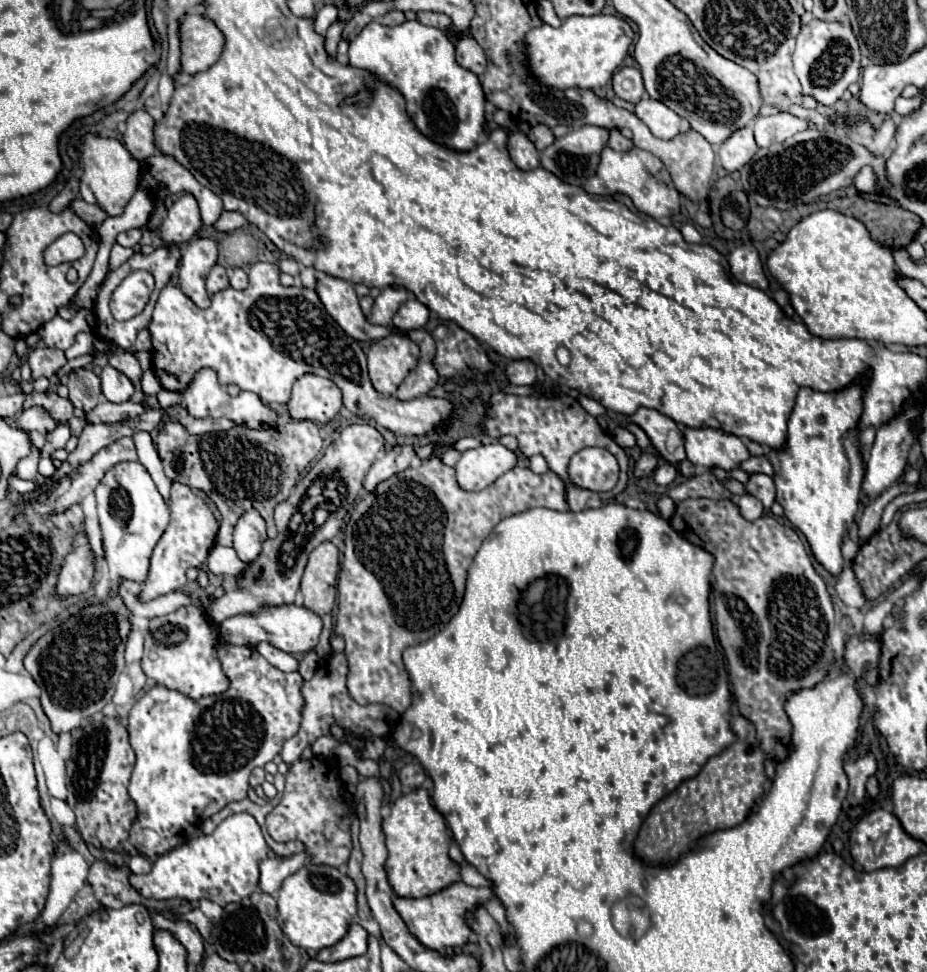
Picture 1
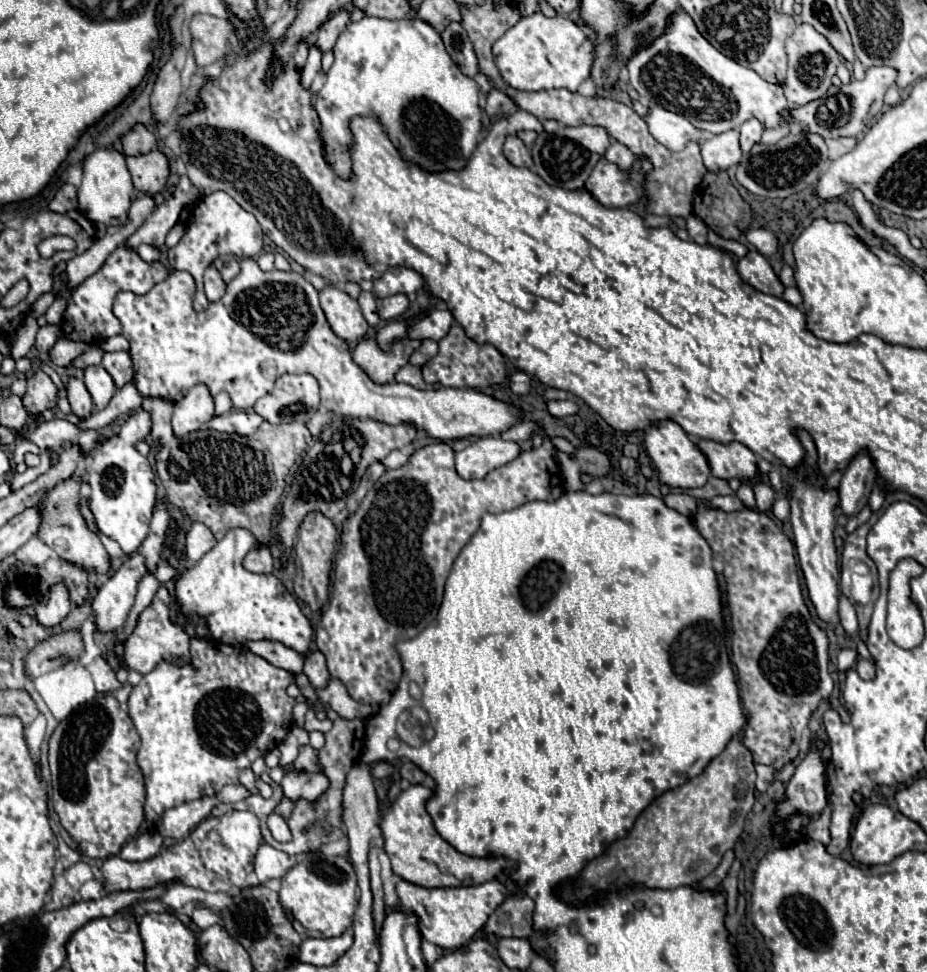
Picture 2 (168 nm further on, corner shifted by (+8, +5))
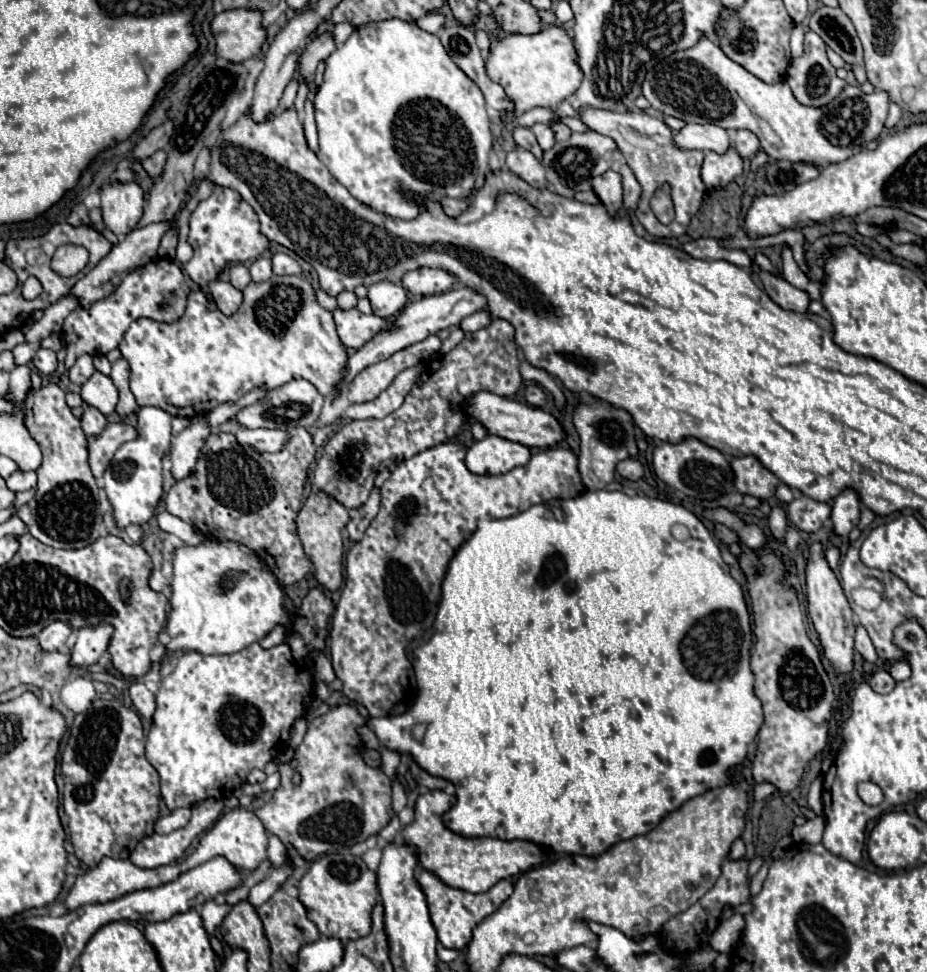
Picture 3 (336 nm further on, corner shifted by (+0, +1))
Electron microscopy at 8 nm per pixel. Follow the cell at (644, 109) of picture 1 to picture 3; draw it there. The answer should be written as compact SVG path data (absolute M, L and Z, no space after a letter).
M686 124L674 132L674 144L680 150L712 150L724 154L730 146L728 132L716 124Z

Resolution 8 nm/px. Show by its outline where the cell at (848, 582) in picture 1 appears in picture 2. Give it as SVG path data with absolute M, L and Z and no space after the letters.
M840 596L840 622L842 628L848 636L856 636L858 634L858 620L856 620L856 610L852 606L852 602L846 596Z

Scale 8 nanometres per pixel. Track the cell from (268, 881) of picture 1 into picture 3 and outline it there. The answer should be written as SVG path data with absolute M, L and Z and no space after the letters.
M270 836L268 860L270 860L272 868L282 868L286 864L286 848L284 848L284 844L276 836Z

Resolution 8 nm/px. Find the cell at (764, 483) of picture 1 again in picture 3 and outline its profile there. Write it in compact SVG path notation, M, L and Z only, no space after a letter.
M774 504L772 510L770 510L770 514L768 514L768 528L770 528L772 536L774 536L776 540L784 540L784 530L786 530L786 526L788 526L788 518L786 518L784 508L780 508L780 506Z

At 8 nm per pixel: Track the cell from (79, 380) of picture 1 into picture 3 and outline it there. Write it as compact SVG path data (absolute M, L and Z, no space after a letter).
M86 406L80 420L82 420L82 430L84 430L84 434L86 434L88 438L100 434L102 428L106 426L106 422L108 422L108 420L104 418L104 414L102 414L98 408L94 408L94 406Z

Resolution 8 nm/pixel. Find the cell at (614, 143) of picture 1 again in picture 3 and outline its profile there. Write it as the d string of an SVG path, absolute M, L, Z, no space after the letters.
M626 164L620 166L620 176L622 176L622 184L624 184L624 208L634 210L640 200L640 184L638 184L634 172L630 170L630 166L626 166Z

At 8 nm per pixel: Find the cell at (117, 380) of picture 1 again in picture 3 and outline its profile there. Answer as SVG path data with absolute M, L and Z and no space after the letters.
M94 372L90 376L86 386L82 386L80 396L86 404L98 408L104 416L112 414L116 408L116 402L118 402L118 390L116 390L112 378L104 376L100 372Z

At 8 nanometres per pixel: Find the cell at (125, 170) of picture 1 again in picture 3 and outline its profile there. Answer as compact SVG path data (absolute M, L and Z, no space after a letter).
M108 182L100 186L102 218L116 236L126 236L136 228L144 206L142 196L144 192L136 182Z

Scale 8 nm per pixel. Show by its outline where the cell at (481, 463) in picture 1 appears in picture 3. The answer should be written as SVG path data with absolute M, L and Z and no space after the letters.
M486 436L468 450L466 468L472 474L506 474L516 466L524 466L528 460L530 450L526 446L498 436Z

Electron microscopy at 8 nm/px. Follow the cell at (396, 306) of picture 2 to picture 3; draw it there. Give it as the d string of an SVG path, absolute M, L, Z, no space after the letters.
M376 282L368 288L368 298L372 304L372 310L380 318L394 318L408 302L406 290L392 282Z

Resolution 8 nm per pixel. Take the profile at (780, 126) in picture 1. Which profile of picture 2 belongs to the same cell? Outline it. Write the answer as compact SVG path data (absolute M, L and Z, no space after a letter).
M752 118L752 120L746 120L738 128L738 132L740 132L740 148L742 148L742 152L750 152L752 146L756 146L760 142L760 136L762 136L764 130L762 130L762 124L756 118Z

